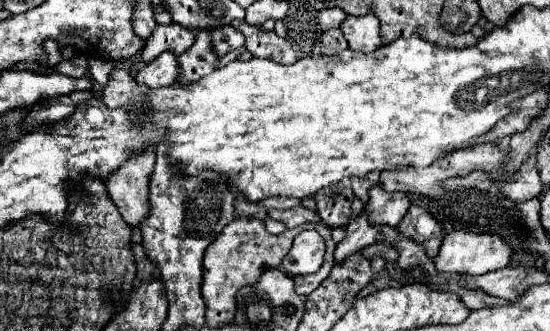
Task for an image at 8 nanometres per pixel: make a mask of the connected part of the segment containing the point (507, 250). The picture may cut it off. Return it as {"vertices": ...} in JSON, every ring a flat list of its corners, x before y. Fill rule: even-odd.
{"vertices":[[455,230,441,242,439,254,433,258,437,272,459,272,459,274,487,274,497,268,505,268,511,258,511,246,493,234,475,234,467,230]]}

